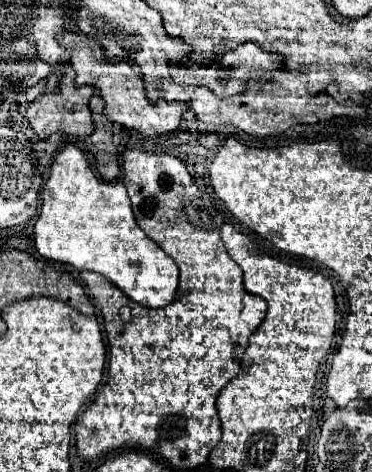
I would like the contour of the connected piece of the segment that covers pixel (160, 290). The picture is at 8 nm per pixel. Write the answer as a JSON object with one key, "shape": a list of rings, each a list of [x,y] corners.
{"shape":[[[67,144],[57,154],[41,199],[41,212],[35,222],[35,248],[43,258],[69,264],[75,270],[97,272],[145,308],[161,308],[173,302],[179,286],[177,264],[137,226],[125,186],[121,182],[101,182],[89,168],[84,153],[73,144]]]}

